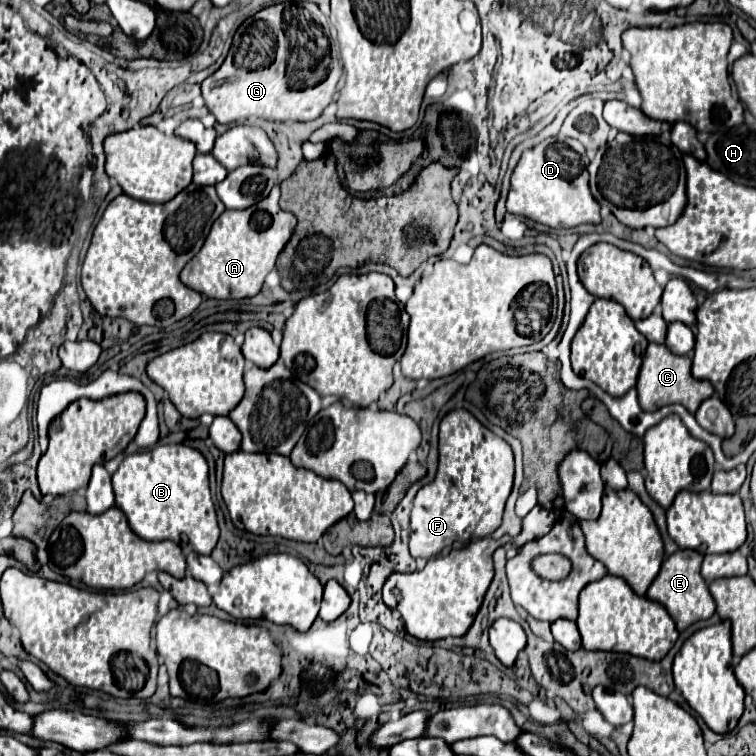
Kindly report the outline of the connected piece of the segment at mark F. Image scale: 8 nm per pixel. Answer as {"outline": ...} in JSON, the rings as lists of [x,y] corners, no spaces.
{"outline":[[[466,409],[450,411],[439,426],[438,473],[414,497],[410,553],[434,557],[454,541],[492,535],[500,523],[506,499],[512,491],[514,455],[510,445],[488,431]]]}

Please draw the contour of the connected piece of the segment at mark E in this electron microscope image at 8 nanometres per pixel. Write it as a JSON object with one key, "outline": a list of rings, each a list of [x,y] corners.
{"outline":[[[692,549],[676,551],[674,555],[670,555],[662,563],[662,569],[660,569],[658,577],[654,579],[654,583],[650,585],[650,589],[646,593],[648,599],[652,599],[656,603],[662,603],[668,609],[668,613],[672,615],[672,619],[674,619],[674,623],[680,631],[684,631],[686,627],[690,627],[692,623],[696,623],[700,619],[712,617],[714,611],[716,611],[716,603],[714,603],[714,599],[708,591],[706,581],[700,575],[702,559],[704,559],[704,555],[698,553],[698,551],[692,551]]]}

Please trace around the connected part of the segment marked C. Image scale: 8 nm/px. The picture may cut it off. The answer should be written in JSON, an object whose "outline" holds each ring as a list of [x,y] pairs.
{"outline":[[[650,343],[646,353],[644,353],[644,363],[640,369],[640,377],[638,377],[638,401],[642,405],[642,409],[646,411],[656,411],[664,405],[672,405],[672,403],[680,403],[684,405],[690,413],[696,413],[696,409],[700,407],[700,403],[708,397],[714,395],[714,387],[710,385],[710,381],[698,381],[692,377],[690,373],[692,369],[692,359],[690,357],[680,357],[668,351],[666,345],[658,345],[658,343]]]}

